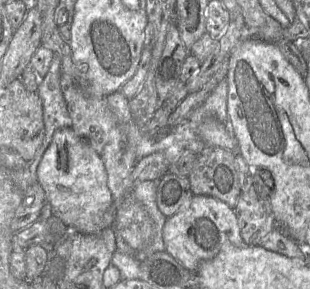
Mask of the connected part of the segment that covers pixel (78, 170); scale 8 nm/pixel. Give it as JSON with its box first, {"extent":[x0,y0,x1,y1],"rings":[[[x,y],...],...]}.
{"extent":[37,127,116,234],"rings":[[[71,127],[57,129],[37,168],[52,214],[67,229],[81,234],[98,234],[112,228],[116,216],[114,201],[108,187],[108,176],[99,154]]]}

